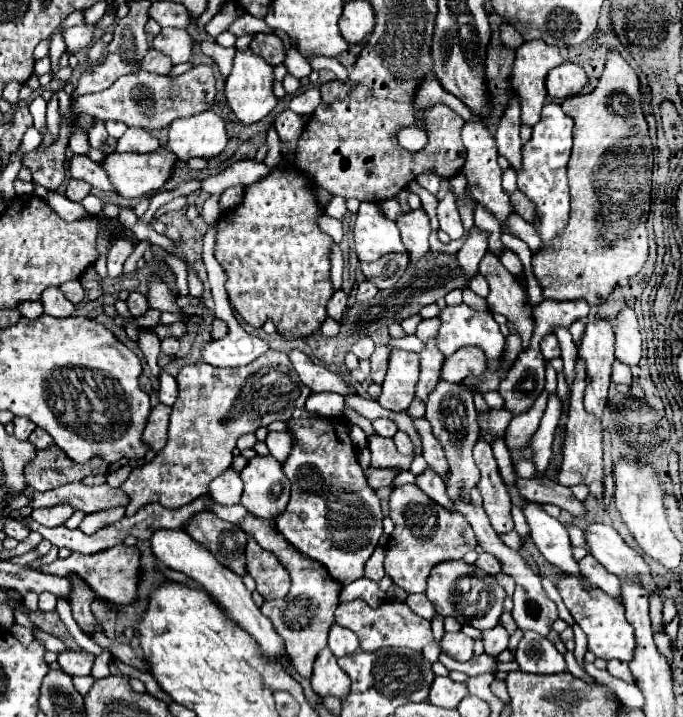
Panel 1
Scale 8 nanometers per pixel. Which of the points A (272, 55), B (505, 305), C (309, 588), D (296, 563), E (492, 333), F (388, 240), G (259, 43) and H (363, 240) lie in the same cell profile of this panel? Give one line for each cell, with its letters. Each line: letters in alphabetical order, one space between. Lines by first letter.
A G
B
C D
E
F H

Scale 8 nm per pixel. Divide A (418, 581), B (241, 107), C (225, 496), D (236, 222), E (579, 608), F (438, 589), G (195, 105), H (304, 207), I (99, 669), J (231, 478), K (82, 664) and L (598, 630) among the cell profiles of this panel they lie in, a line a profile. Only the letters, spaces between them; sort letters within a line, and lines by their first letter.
A
B
C J
D H
E L
F
G
I
K

